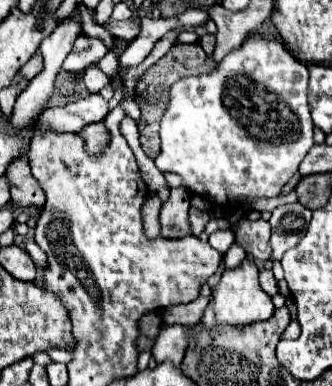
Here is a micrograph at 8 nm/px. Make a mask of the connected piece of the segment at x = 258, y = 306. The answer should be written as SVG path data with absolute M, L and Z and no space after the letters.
M244 258L236 268L230 268L222 274L220 282L212 288L210 302L204 310L202 324L206 328L214 328L220 324L232 324L232 326L246 326L252 322L268 320L274 314L274 304L272 298L260 288L258 284L258 268L252 260Z

